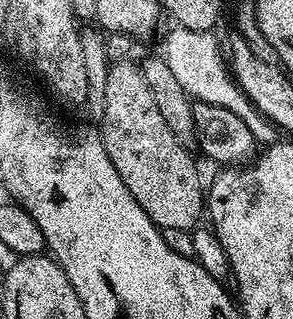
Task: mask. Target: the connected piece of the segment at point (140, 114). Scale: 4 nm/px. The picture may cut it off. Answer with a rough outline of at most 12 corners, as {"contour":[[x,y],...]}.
{"contour":[[110,63],[105,152],[160,230],[194,231],[205,186],[138,65]]}

